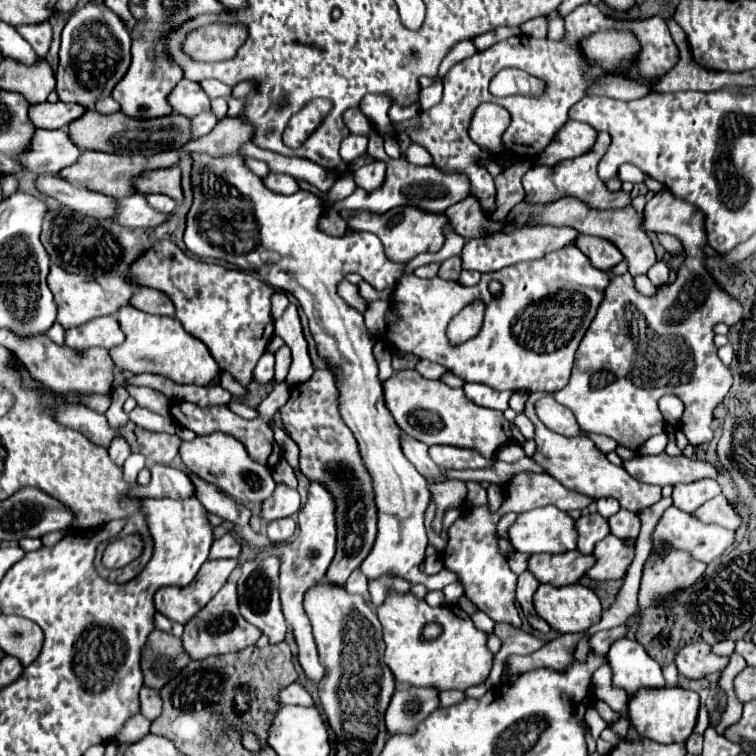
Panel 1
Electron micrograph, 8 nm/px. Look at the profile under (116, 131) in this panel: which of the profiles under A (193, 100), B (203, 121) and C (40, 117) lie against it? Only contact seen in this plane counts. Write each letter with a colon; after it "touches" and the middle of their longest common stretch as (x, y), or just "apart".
A: touches (182, 115)
B: touches (189, 128)
C: touches (77, 119)

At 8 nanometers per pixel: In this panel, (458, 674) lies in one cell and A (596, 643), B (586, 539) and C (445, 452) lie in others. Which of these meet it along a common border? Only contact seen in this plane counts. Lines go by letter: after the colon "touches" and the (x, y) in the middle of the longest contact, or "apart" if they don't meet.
A: apart
B: apart
C: apart

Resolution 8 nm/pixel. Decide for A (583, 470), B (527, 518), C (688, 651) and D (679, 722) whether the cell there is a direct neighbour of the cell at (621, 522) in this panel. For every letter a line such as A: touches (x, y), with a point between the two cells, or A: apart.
A: touches (629, 510)
B: apart
C: apart
D: apart

